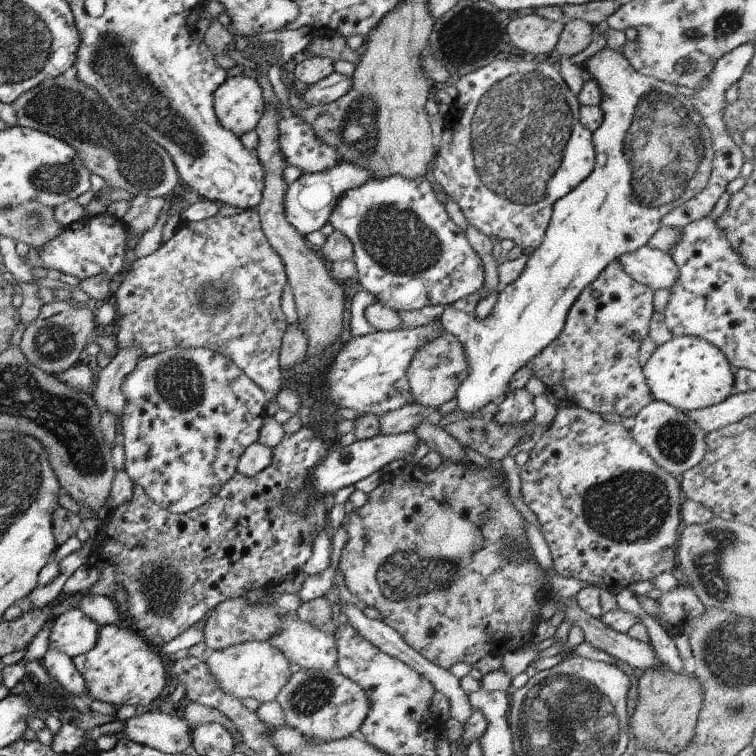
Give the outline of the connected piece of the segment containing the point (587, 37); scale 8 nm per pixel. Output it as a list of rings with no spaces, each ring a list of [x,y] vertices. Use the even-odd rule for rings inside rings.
[[[583,20],[564,21],[563,29],[556,45],[556,50],[562,57],[570,59],[575,54],[580,54],[582,50],[588,48],[592,42],[594,26]]]

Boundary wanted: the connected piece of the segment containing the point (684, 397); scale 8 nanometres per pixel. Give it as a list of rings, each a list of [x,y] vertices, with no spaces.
[[[694,335],[672,337],[656,347],[643,366],[653,400],[664,401],[682,412],[689,413],[717,405],[730,396],[735,384],[731,364],[724,353],[707,340]]]

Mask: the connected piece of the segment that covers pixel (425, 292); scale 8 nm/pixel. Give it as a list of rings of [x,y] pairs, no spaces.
[[[401,174],[368,179],[344,192],[328,217],[334,231],[340,231],[352,241],[358,280],[364,290],[396,312],[418,310],[428,305],[452,305],[468,294],[480,292],[484,284],[482,260],[468,243],[465,230],[449,217],[445,204],[438,201],[431,184],[426,177],[407,179]]]

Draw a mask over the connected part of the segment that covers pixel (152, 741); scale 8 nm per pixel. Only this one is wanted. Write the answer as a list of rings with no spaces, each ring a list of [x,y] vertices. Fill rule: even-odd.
[[[159,710],[125,720],[122,735],[165,753],[182,753],[191,745],[191,728],[183,718]]]

